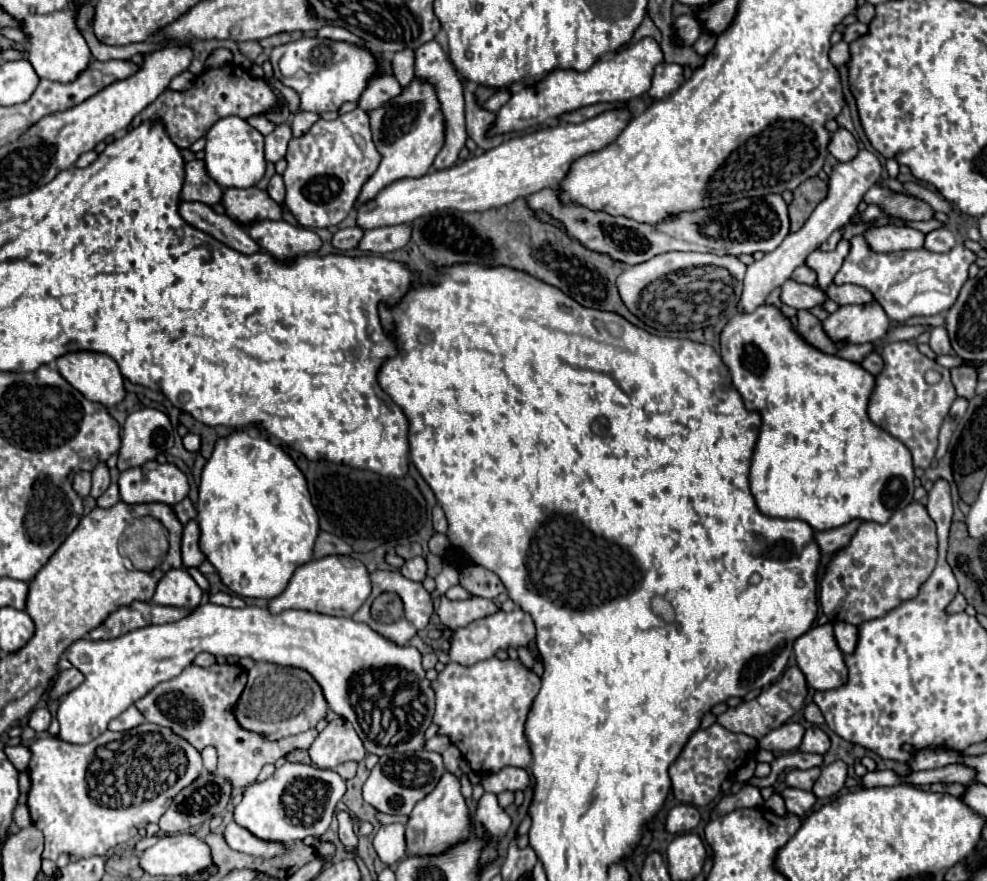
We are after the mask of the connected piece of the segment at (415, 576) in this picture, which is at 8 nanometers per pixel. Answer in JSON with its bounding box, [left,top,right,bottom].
[400,557,426,581]

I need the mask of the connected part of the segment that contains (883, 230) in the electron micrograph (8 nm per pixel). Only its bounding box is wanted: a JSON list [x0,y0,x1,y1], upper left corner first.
[866,225,924,253]

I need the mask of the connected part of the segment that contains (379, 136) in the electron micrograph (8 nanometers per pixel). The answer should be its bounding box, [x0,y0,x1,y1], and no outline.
[356,77,444,207]

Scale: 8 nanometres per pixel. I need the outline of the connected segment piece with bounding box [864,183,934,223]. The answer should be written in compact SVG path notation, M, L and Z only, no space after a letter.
M880 183L868 189L868 193L864 195L864 201L878 205L886 217L902 219L906 223L934 219L934 209L926 201L912 197L912 195L896 193L890 187L884 187Z

